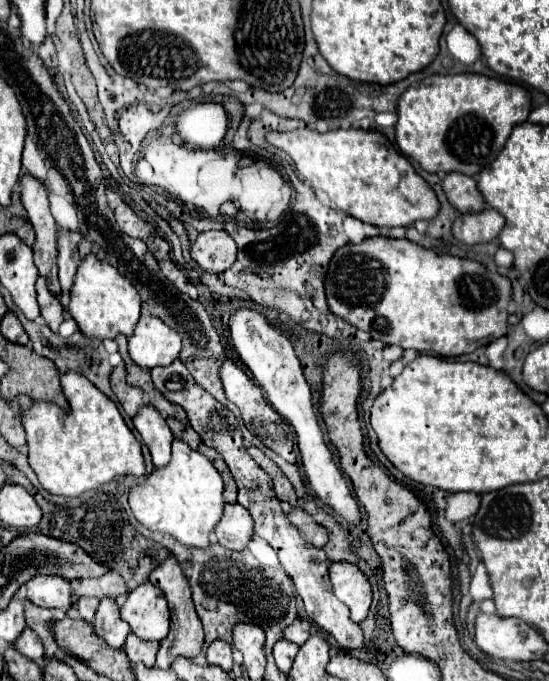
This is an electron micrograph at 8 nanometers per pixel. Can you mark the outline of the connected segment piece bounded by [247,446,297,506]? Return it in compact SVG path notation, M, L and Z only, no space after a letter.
M251 446L249 450L247 450L251 456L253 456L253 460L271 476L271 480L273 480L273 488L275 488L275 494L277 494L277 498L279 500L285 500L285 502L289 502L291 506L297 506L297 496L295 496L295 490L293 490L293 486L291 486L291 482L283 476L283 472L279 470L279 466L277 464L273 464L273 460L269 460L259 448L255 448L255 446Z

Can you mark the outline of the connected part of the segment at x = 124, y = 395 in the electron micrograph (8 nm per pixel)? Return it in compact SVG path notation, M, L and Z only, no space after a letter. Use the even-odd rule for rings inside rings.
M119 364L117 368L113 368L111 372L111 388L117 396L117 400L121 402L123 410L127 412L127 416L135 416L143 406L145 406L145 400L143 400L143 392L139 388L131 388L127 382L125 382L125 364Z

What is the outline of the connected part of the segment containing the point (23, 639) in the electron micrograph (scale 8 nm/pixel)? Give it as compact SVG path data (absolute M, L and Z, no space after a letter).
M25 628L23 636L19 636L19 640L15 640L15 650L21 652L25 658L37 662L43 658L43 644L39 640L39 636L35 632L31 632L29 628Z

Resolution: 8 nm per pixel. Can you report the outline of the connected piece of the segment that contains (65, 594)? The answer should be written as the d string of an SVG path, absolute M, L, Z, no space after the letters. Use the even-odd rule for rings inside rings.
M35 576L25 584L25 596L41 608L71 610L71 586L59 576Z

